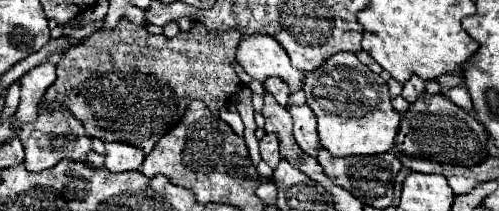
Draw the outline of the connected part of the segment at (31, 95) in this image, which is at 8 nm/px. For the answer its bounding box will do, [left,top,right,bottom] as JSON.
[16,53,60,121]

